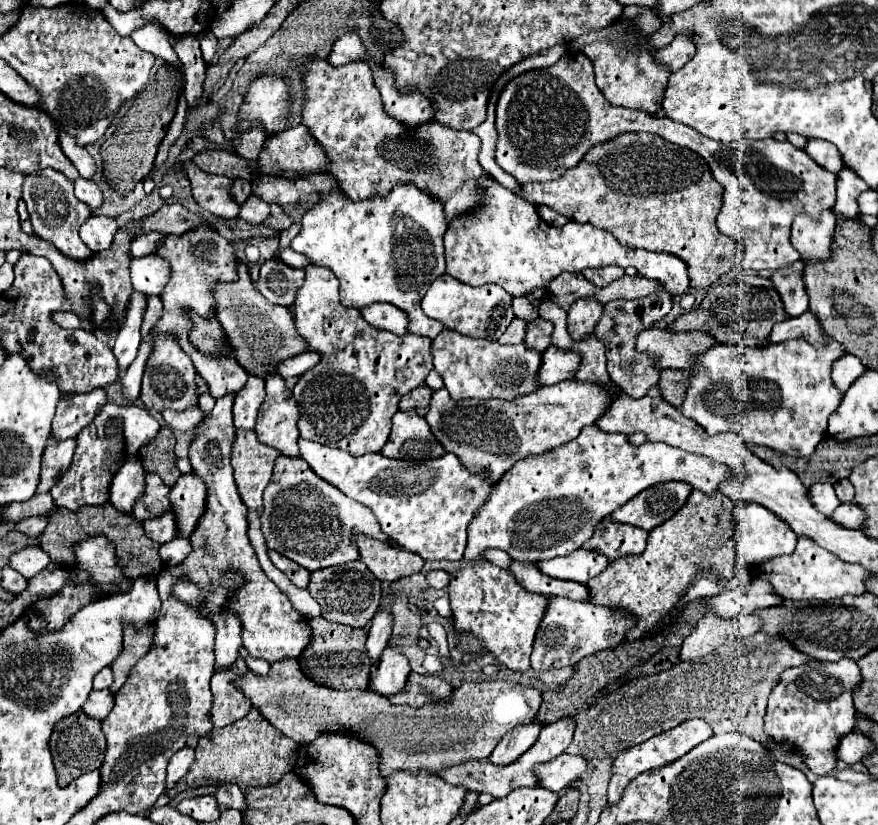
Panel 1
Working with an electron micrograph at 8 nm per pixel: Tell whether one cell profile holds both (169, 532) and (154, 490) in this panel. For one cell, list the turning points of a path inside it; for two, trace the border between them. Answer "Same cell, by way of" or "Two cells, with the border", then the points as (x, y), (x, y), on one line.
Two cells, with the border (142, 522), (147, 521), (151, 518), (158, 518), (160, 515), (163, 515), (166, 511), (169, 511), (170, 509)

